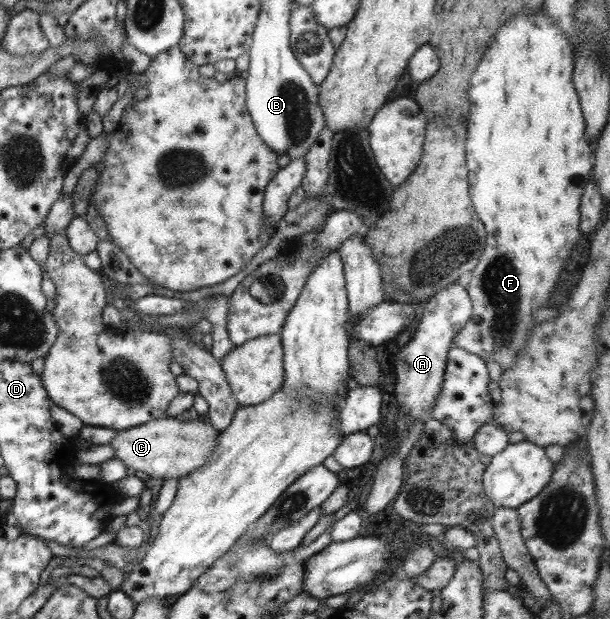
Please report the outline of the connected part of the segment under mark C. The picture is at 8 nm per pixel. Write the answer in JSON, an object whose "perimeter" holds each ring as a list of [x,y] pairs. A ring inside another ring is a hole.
{"perimeter":[[[159,417],[145,424],[115,431],[109,446],[115,452],[115,460],[121,460],[123,465],[141,471],[150,478],[169,480],[183,478],[187,472],[199,468],[213,453],[216,446],[216,436],[219,434],[207,420],[184,421],[181,418]]]}

